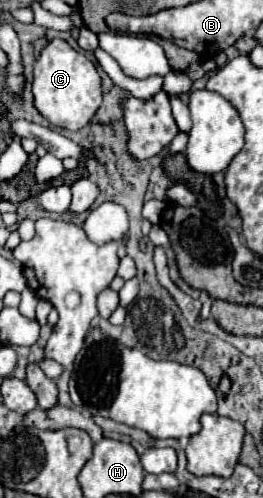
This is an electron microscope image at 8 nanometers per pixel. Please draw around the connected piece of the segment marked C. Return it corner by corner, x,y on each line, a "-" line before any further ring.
54,38
42,48
34,64
32,92
36,108
52,124
68,130
80,130
82,126
86,126
94,118
102,102
102,86
96,66
84,54
68,46
68,42
64,42
62,38

